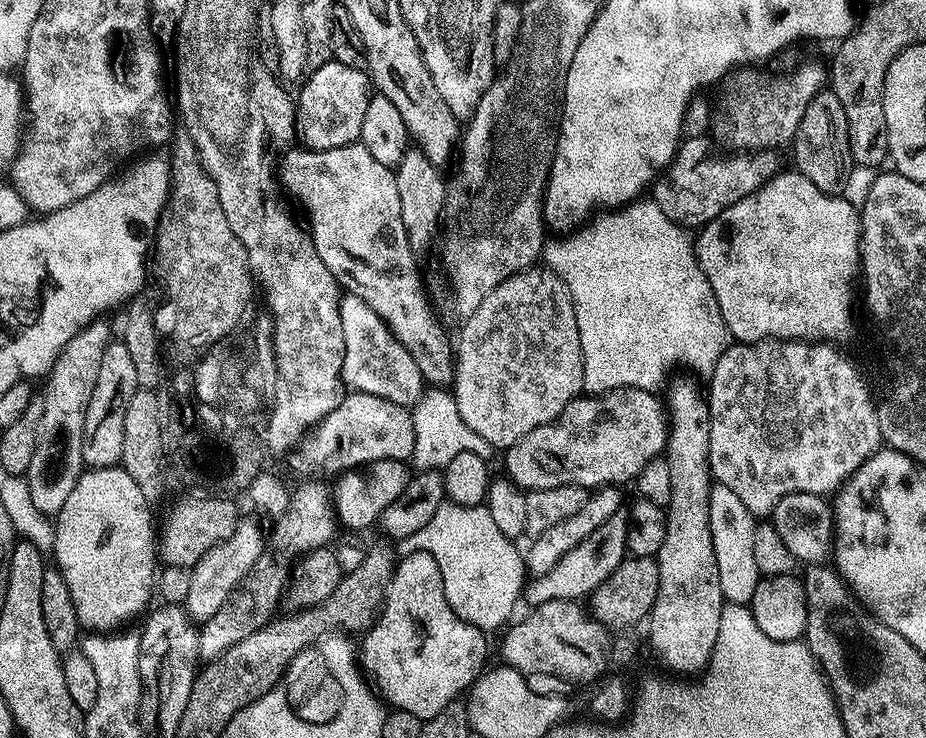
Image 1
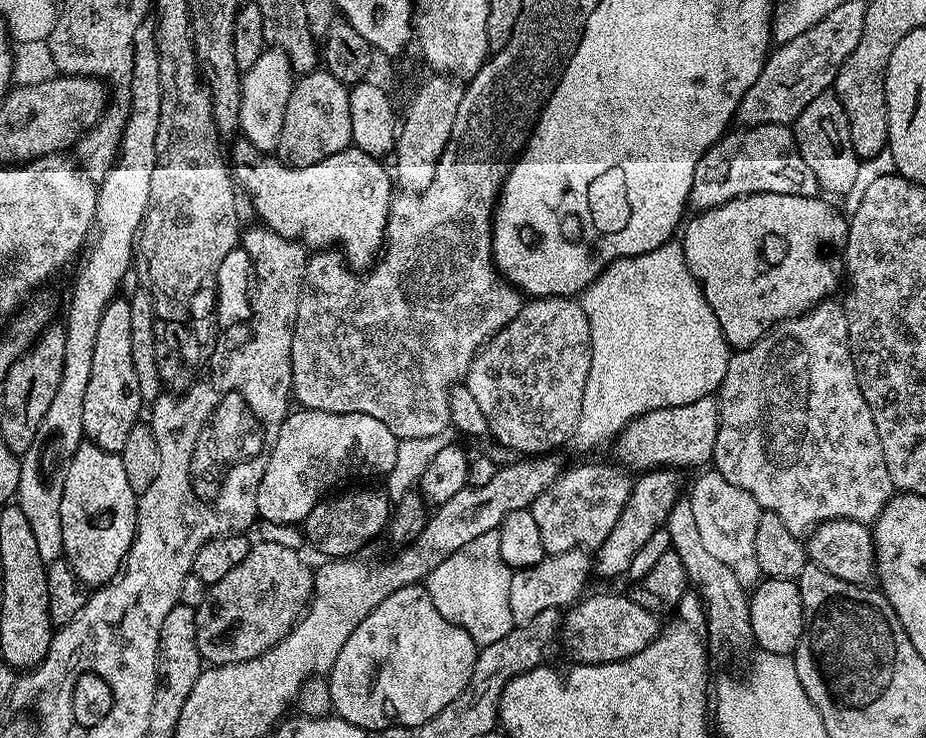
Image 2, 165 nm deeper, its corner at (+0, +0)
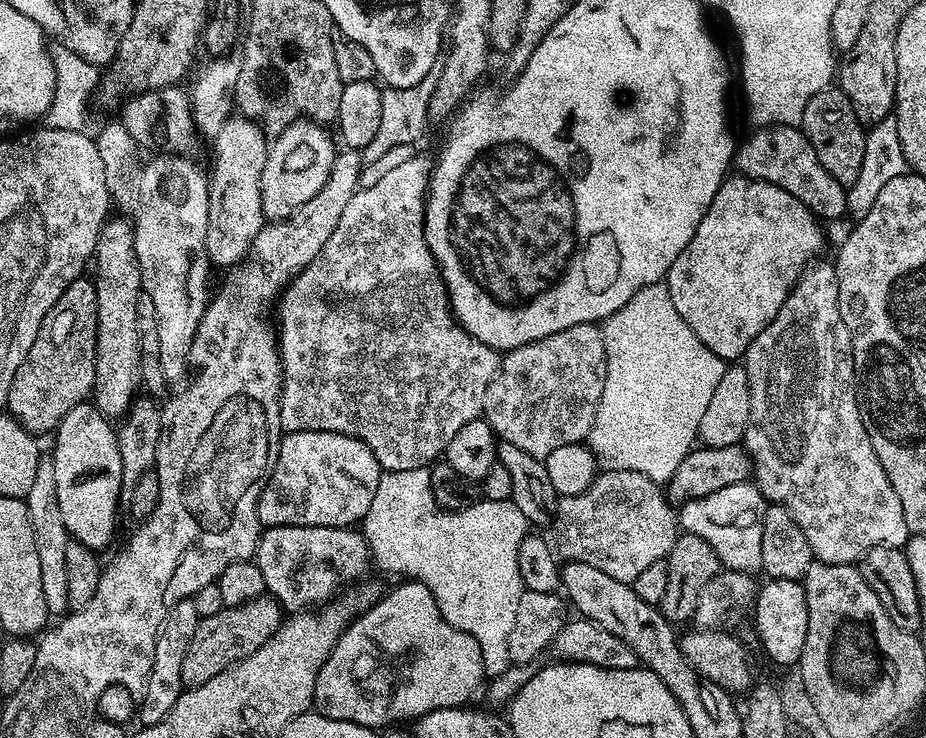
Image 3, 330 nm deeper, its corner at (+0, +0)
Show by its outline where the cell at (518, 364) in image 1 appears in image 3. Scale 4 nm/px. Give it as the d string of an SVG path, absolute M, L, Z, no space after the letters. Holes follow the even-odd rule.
M596 324L570 326L566 330L558 330L558 334L550 334L550 338L542 338L538 342L518 346L513 352L503 353L500 369L490 386L486 386L482 416L500 440L510 442L518 446L518 450L526 450L526 454L544 460L553 450L558 450L558 446L587 441L598 402L602 398L605 378L603 331Z

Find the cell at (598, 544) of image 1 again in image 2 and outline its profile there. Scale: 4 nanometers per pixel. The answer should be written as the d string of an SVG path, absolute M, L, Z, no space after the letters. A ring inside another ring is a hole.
M654 468L635 477L632 493L622 510L620 521L614 526L614 530L610 530L606 542L595 549L595 575L623 577L627 573L634 554L638 554L638 549L650 538L650 534L667 525L674 502L682 496L680 476L681 473L674 468Z

